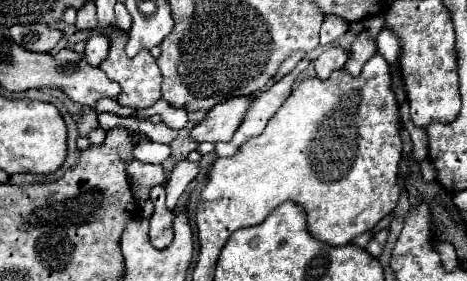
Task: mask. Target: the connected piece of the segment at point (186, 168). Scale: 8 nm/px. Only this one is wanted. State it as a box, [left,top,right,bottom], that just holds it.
[165,158,199,210]

